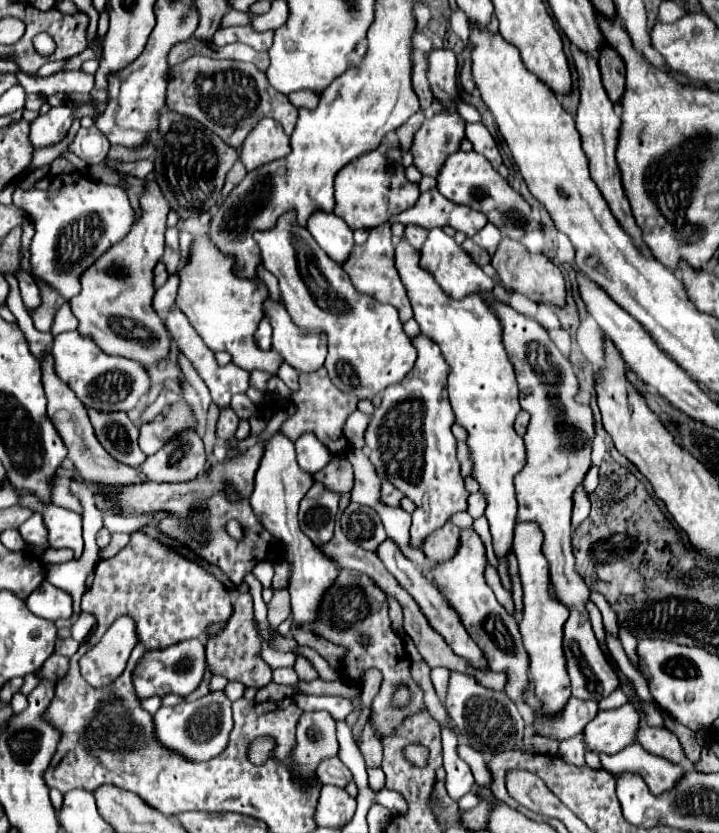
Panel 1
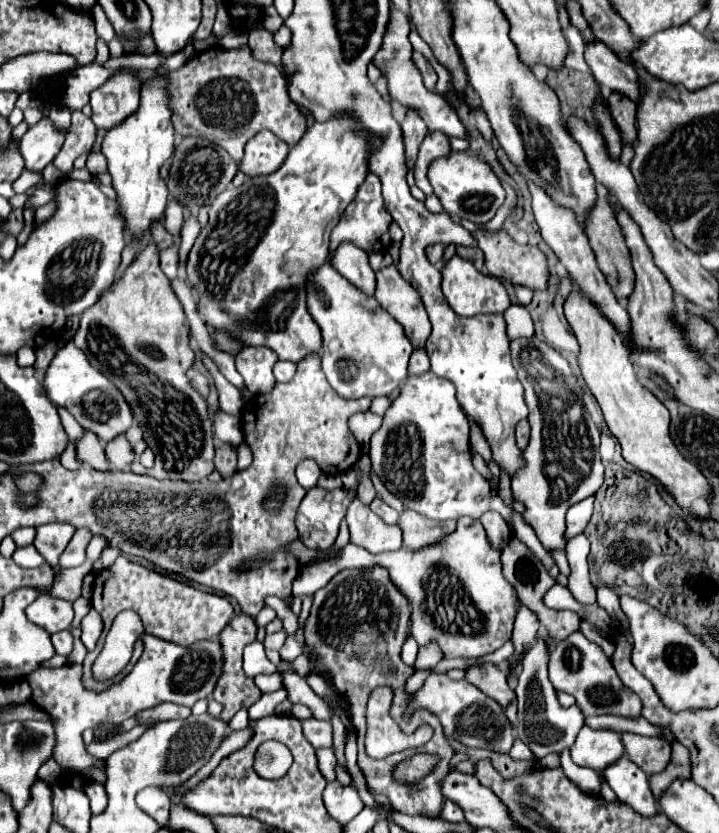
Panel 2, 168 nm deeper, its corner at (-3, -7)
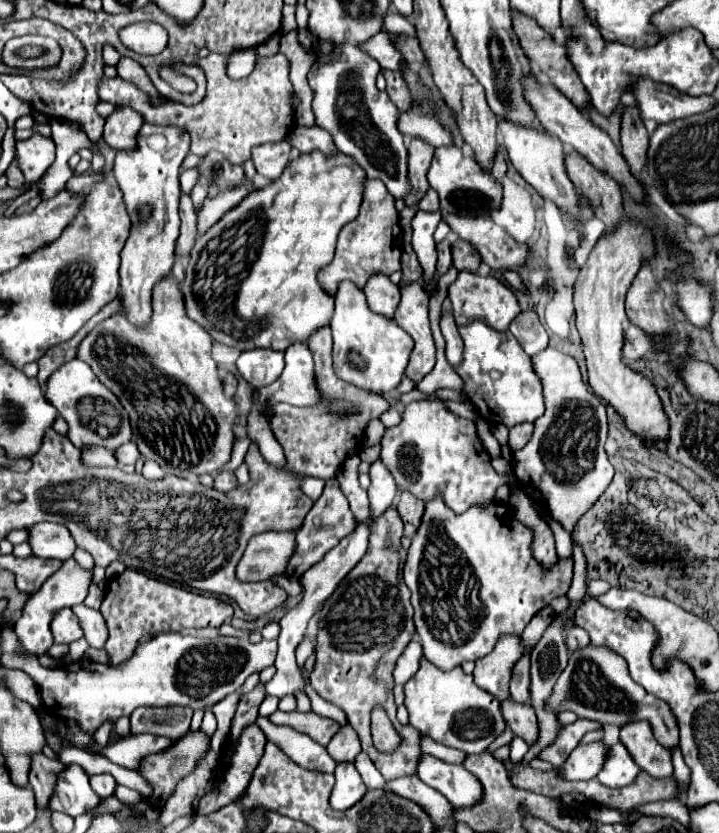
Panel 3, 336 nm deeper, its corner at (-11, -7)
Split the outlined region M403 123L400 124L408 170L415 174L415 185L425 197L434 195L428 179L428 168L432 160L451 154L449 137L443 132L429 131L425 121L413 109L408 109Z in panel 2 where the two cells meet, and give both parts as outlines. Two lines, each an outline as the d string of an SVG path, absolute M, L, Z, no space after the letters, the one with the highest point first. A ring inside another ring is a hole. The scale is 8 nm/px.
M408 109L406 114L400 127L404 142L407 169L414 170L420 146L427 133L429 133L429 129L427 129L425 121L421 120L419 114L414 112L413 109Z
M429 131L422 141L413 172L415 174L415 185L423 191L425 197L434 195L434 190L428 179L429 164L439 157L448 156L451 151L449 137L443 132Z

